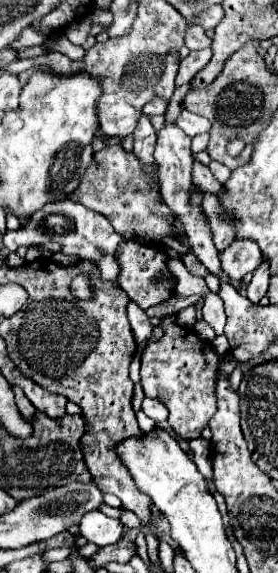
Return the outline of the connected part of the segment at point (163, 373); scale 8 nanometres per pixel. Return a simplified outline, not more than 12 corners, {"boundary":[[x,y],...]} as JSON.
{"boundary":[[180,327],[142,351],[140,383],[196,439],[216,413],[224,359]]}

